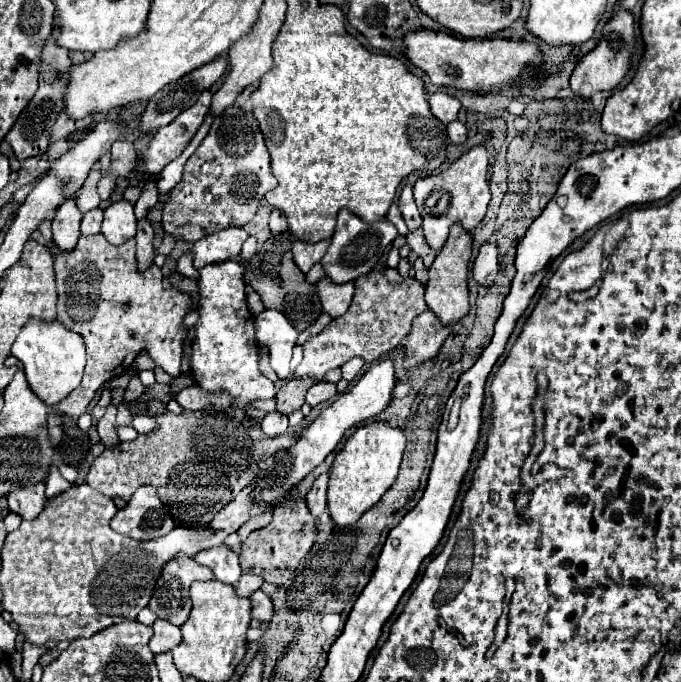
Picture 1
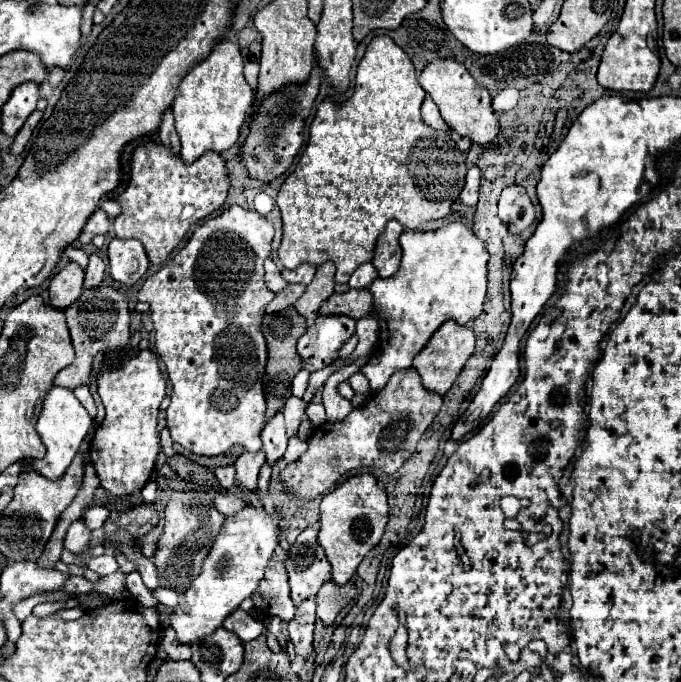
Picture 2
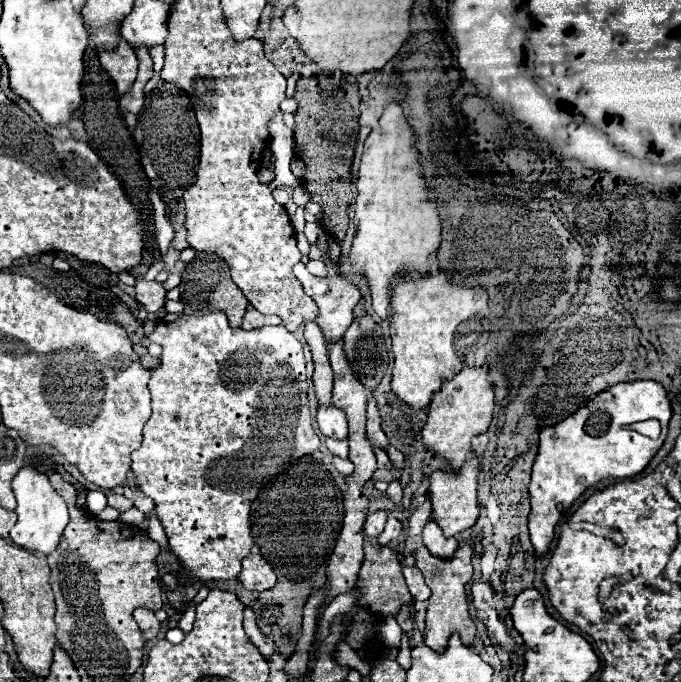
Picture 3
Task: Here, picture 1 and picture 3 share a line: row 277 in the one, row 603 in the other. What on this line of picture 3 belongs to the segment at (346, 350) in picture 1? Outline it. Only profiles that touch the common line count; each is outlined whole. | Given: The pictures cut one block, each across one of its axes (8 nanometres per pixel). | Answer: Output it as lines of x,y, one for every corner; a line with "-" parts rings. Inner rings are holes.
364,542
364,552
366,552
366,556
364,556
364,562
362,562
362,568
358,574
358,588
364,588
360,604
366,610
378,614
380,618
386,618
388,614
396,616
402,604
412,604
412,596
406,588
398,556
390,548
386,548
386,546
378,548
370,542

